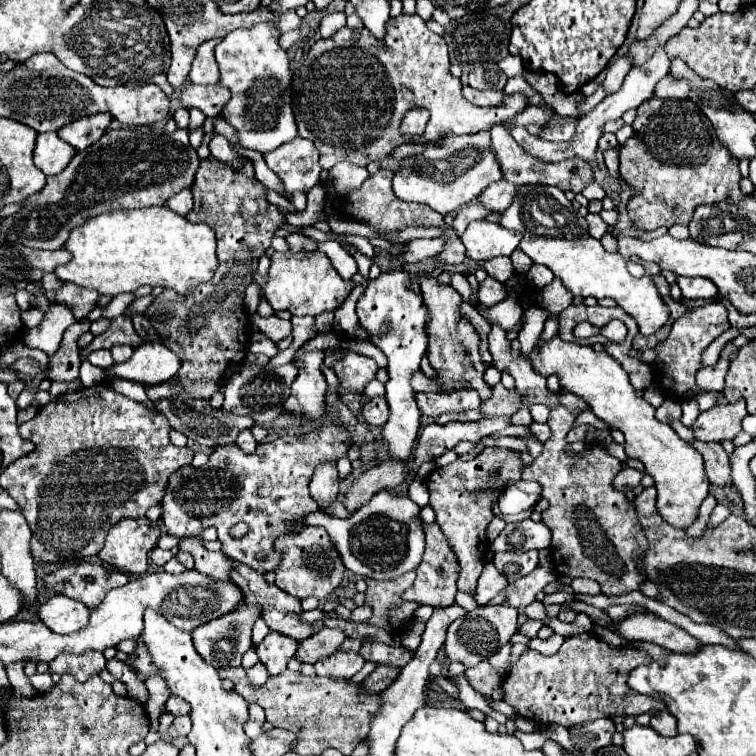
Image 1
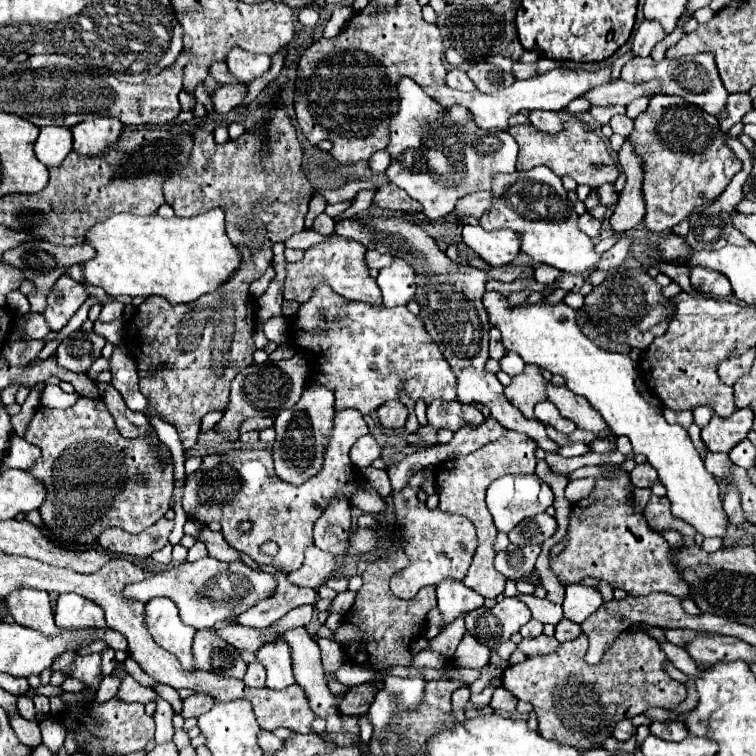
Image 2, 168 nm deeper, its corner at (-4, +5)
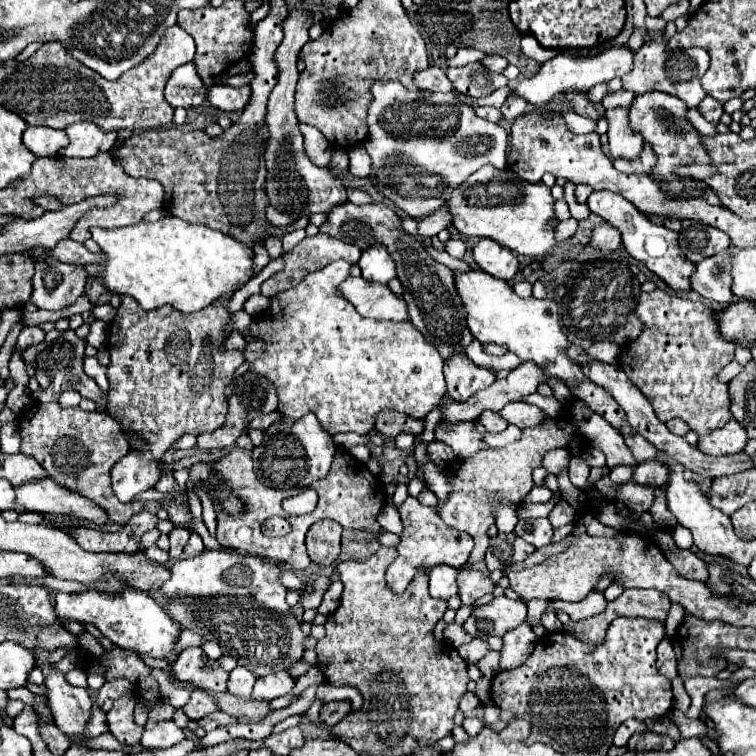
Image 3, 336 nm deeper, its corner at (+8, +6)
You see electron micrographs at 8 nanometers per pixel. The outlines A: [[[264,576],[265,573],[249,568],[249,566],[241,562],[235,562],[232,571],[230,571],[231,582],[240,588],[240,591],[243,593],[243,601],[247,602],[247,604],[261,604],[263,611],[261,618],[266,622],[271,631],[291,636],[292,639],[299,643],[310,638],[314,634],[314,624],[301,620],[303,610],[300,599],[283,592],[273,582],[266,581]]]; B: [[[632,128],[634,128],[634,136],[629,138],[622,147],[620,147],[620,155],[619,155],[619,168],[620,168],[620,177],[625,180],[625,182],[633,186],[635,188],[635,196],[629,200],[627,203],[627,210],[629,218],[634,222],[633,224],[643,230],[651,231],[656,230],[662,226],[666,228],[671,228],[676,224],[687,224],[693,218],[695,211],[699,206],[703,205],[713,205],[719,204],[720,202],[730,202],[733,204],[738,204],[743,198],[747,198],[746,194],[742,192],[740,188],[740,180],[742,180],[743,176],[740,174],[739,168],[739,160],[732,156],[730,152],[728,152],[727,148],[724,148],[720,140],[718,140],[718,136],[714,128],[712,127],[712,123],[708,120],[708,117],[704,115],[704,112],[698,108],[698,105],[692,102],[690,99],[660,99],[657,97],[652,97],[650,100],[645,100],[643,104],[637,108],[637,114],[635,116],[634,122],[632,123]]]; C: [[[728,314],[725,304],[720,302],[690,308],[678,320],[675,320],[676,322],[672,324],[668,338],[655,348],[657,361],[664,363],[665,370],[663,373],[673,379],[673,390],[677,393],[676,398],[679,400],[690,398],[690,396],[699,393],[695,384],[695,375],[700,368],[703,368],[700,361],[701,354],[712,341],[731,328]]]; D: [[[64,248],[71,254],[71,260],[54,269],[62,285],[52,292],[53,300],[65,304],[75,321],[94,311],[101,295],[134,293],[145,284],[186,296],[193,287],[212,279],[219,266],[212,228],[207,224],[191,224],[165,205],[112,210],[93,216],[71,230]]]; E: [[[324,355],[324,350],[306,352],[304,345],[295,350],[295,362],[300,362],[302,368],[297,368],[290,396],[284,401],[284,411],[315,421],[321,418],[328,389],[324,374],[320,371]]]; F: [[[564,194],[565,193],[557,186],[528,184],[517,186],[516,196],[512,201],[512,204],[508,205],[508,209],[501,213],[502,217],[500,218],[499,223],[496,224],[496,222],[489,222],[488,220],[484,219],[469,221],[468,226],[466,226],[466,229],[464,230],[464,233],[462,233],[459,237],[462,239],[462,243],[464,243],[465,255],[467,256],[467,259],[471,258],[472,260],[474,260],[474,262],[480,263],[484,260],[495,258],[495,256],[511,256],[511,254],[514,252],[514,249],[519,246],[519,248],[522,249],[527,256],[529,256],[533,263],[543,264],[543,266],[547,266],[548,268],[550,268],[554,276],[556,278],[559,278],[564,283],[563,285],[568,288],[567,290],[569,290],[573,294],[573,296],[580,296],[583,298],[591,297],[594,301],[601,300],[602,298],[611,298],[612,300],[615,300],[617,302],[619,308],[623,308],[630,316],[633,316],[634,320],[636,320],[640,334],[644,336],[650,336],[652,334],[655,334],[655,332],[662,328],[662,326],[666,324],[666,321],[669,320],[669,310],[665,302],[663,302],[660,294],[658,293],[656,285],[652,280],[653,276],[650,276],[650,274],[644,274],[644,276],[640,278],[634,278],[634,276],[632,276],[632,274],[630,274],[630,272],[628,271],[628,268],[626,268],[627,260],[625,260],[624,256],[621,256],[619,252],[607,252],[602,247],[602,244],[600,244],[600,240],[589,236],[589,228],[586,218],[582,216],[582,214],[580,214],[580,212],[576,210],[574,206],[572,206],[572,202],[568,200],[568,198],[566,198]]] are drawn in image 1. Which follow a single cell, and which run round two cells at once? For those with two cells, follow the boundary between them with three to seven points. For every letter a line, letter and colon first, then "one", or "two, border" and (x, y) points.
A: one
B: one
C: one
D: two, border (62, 283), (75, 283), (82, 287), (97, 290), (101, 294)
E: one
F: two, border (499, 222), (506, 228), (520, 232), (519, 245)

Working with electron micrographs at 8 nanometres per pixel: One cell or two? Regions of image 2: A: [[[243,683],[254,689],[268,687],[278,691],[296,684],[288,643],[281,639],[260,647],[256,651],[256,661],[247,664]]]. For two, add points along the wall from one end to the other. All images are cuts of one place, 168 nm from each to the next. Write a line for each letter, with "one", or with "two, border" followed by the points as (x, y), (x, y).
A: two, border (255, 662), (257, 661), (266, 673), (265, 686)

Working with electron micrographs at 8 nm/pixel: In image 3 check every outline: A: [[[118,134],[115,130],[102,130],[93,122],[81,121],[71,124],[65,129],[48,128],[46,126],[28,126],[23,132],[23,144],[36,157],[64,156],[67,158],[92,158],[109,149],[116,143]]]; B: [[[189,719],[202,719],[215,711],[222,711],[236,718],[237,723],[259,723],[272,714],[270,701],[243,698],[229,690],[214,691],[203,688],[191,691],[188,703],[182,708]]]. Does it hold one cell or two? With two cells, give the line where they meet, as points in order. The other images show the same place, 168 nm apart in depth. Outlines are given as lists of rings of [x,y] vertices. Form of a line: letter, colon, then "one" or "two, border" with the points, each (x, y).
A: two, border (64, 129), (63, 131), (67, 136), (68, 142), (58, 152), (59, 154)
B: two, border (202, 690), (212, 698), (219, 709)

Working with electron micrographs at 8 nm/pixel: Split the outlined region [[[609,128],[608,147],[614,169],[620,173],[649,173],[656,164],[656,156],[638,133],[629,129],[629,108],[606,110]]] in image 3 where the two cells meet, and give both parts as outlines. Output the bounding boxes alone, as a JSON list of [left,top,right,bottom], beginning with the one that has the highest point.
[[606,108,643,161],[613,144,656,174]]

